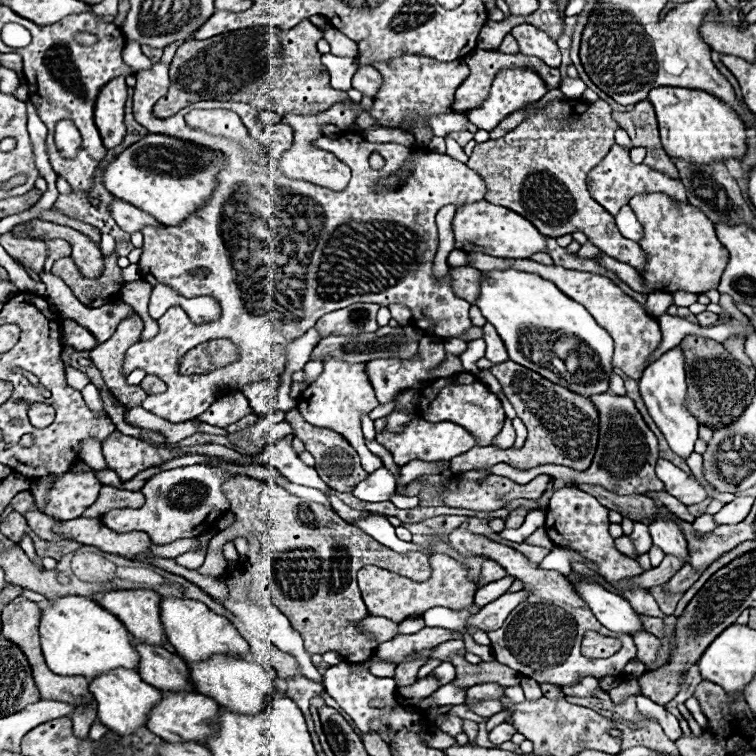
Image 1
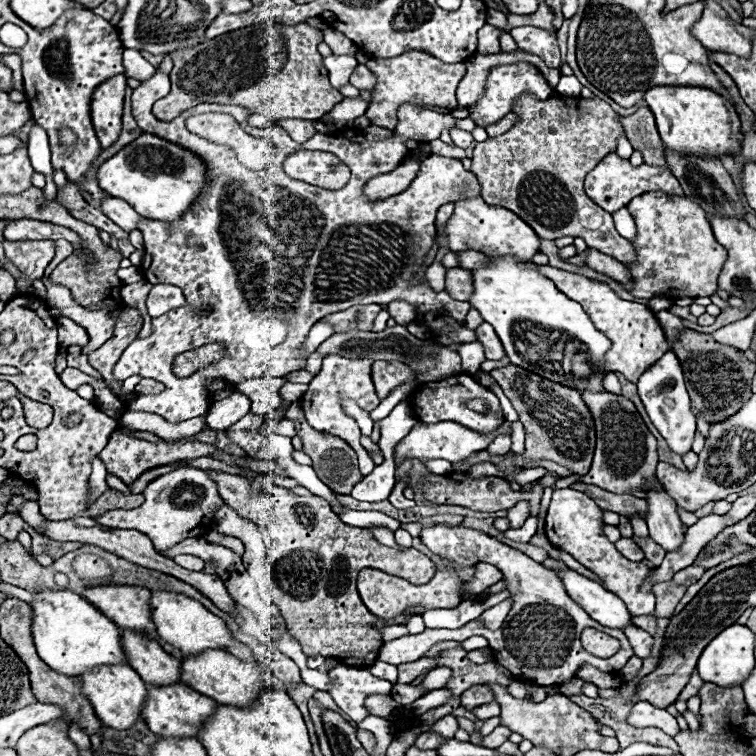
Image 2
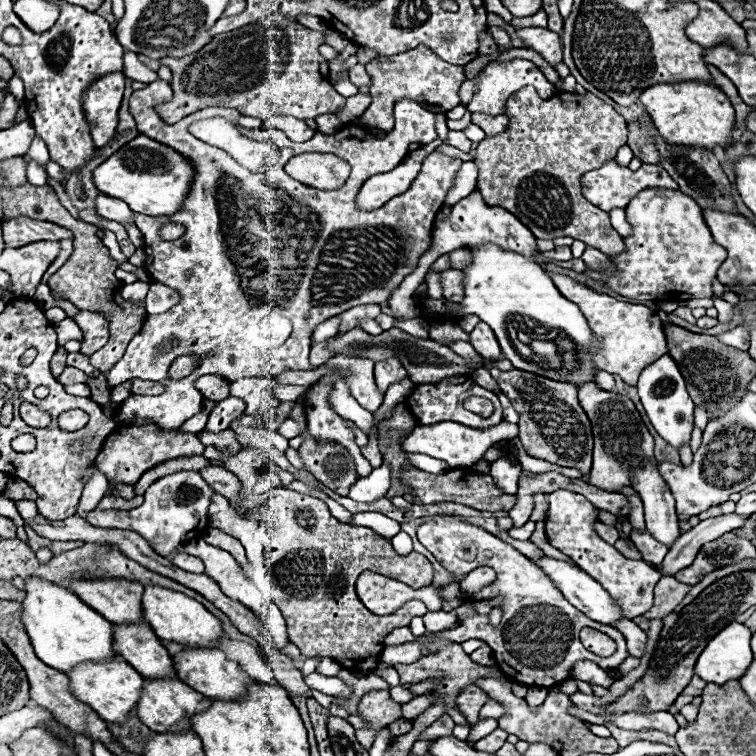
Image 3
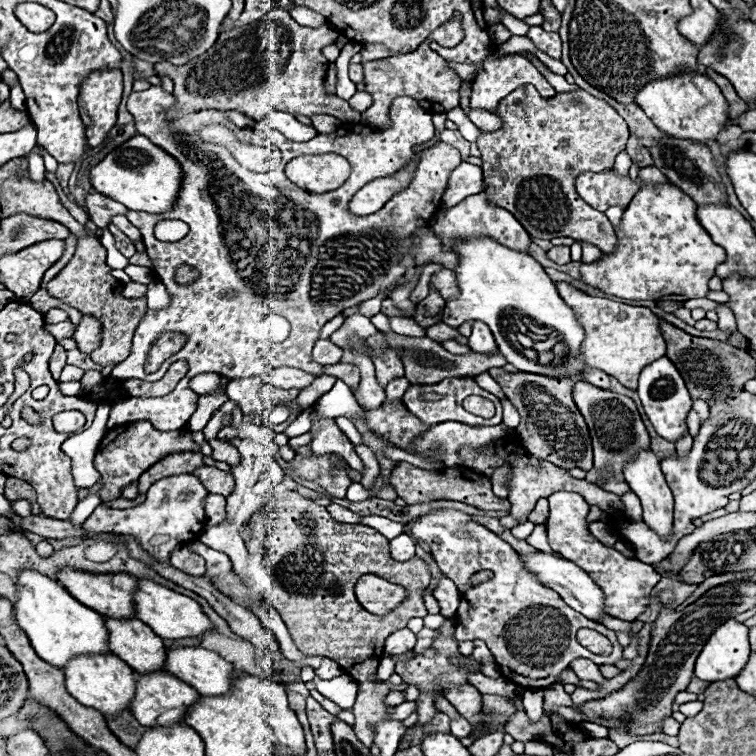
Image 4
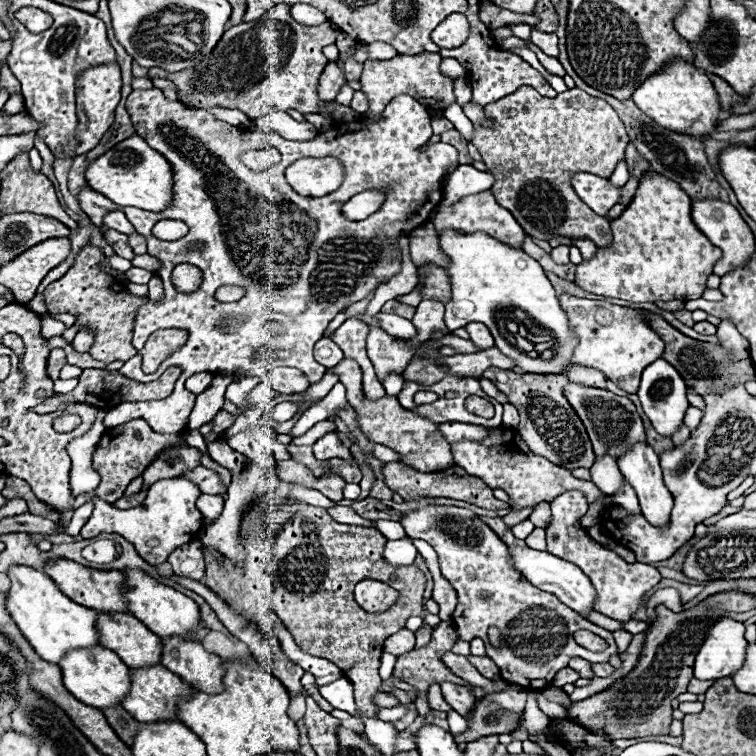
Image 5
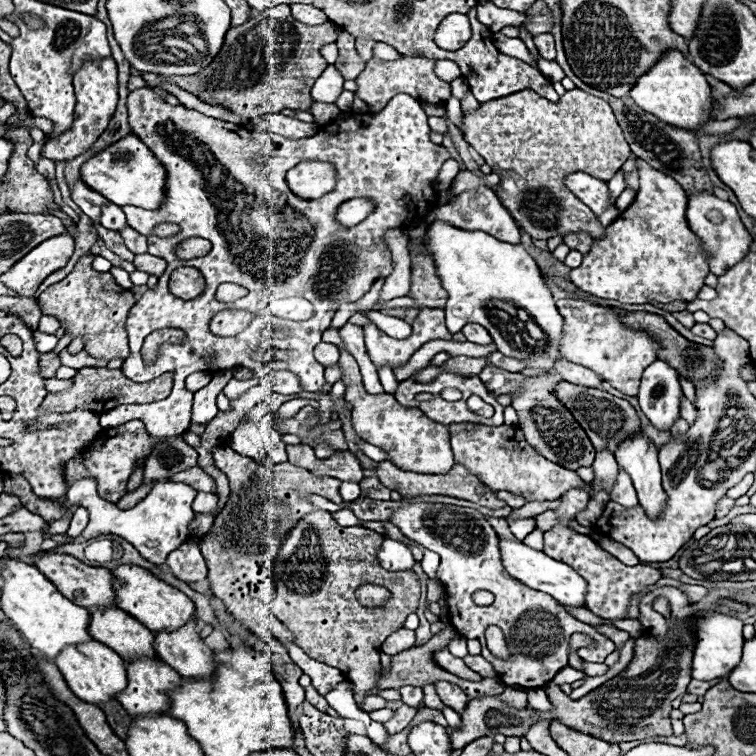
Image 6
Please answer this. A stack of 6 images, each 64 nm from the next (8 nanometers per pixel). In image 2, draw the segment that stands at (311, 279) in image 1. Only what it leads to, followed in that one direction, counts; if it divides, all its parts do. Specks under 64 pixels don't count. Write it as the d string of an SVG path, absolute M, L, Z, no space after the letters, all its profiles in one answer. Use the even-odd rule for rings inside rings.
M156 70L152 78L142 80L140 86L134 90L132 114L144 132L160 136L164 140L170 140L174 144L180 144L180 146L196 152L198 156L202 156L204 162L208 164L208 182L200 194L200 198L192 204L192 208L180 220L176 220L172 224L158 222L158 220L142 220L138 224L138 230L144 234L142 266L146 270L144 272L146 278L150 272L156 276L158 282L182 288L186 300L192 306L206 306L210 312L196 314L190 306L174 308L174 310L152 320L154 332L148 338L136 338L124 350L122 358L118 360L118 364L114 368L116 380L126 380L132 374L140 374L142 378L154 378L154 380L160 380L162 384L166 384L166 390L162 394L138 396L138 400L128 404L126 410L154 412L154 414L160 414L162 418L166 418L170 424L178 424L178 422L202 416L210 408L208 390L206 390L208 380L216 378L216 380L224 380L228 384L238 384L238 382L250 380L250 378L282 378L282 376L290 374L292 370L302 370L306 366L306 362L296 358L296 348L300 348L300 342L306 340L306 334L312 328L312 324L316 324L318 320L322 320L328 314L346 310L356 304L386 306L392 300L402 298L404 302L416 306L416 322L418 324L446 322L446 324L422 324L432 332L440 332L442 328L462 328L466 324L466 314L470 310L470 304L452 300L446 290L434 292L426 280L424 260L436 240L434 216L436 216L438 208L448 202L478 198L480 184L478 184L476 176L472 172L468 172L460 160L430 154L428 158L424 158L420 162L420 170L418 170L416 178L410 182L410 186L404 192L388 196L384 200L374 200L374 202L370 202L364 196L364 186L368 180L372 180L378 174L388 174L398 164L402 164L402 160L408 154L408 150L404 146L404 142L408 138L426 140L426 142L438 138L444 128L450 130L456 126L456 118L452 114L438 114L432 110L420 110L418 106L412 106L412 104L402 104L400 112L398 112L398 126L394 130L394 138L390 138L390 140L368 142L362 138L362 142L358 142L358 134L352 128L352 130L338 132L338 134L320 134L318 132L304 146L300 146L288 136L288 132L284 132L284 128L280 128L278 125L263 129L252 128L248 124L250 112L244 110L242 106L230 106L230 104L222 106L222 104L204 102L192 110L182 112L172 122L162 122L152 114L150 108L157 100L167 96L170 88L169 76L164 74L162 70ZM198 112L208 112L208 114L198 114ZM222 112L230 112L232 116L236 116L236 120L240 124L230 114L222 114ZM184 122L186 122L186 126L184 126ZM222 144L230 146L238 154L238 160L244 165L242 166L236 160L236 156L230 148L224 148ZM314 144L316 144L316 150L332 152L340 160L344 160L344 164L348 164L352 168L352 178L342 190L320 190L316 186L292 180L284 174L282 167L284 158L298 148L314 148ZM272 148L274 148L274 152L272 152ZM276 160L278 160L278 164L276 164ZM250 168L256 168L256 170ZM318 266L320 266L320 270L318 270ZM412 278L418 278L416 286L412 286ZM260 316L276 316L280 320L286 320L288 334L282 344L272 346L270 350L258 348L258 346L254 348L254 318L260 318ZM208 342L226 344L226 350L228 350L226 360L216 362L214 366L206 366L206 368L198 370L194 376L176 378L172 374L174 358L180 352L188 352L188 350L204 346Z

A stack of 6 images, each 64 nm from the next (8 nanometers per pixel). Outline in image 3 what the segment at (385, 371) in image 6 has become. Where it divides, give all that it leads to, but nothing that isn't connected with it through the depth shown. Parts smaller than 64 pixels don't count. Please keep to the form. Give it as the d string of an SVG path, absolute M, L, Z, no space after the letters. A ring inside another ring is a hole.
M405 378L396 384L392 384L384 395L382 405L374 412L374 418L382 418L395 405L400 402L405 402L414 387L415 384L409 378Z

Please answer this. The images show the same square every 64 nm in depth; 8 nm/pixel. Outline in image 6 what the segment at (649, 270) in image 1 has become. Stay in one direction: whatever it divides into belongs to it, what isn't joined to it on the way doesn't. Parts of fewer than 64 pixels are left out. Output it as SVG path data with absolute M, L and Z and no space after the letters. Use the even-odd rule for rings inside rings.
M636 160L636 166L640 168L640 188L634 198L634 202L606 228L606 236L602 240L596 240L592 250L584 256L582 264L570 272L570 280L576 288L598 296L598 298L610 298L620 300L624 304L646 304L646 302L674 302L684 300L690 302L698 296L698 292L704 286L704 278L708 276L708 260L710 256L702 248L702 240L690 230L686 220L686 208L688 208L688 196L672 180L670 176L664 176L662 172L656 172L652 166L648 166L644 160Z

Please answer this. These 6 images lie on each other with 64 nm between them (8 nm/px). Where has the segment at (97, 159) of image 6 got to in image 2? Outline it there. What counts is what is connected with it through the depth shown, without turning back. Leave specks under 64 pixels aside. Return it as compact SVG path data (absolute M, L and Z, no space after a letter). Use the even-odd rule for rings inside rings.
M142 134L98 168L98 182L102 190L114 198L126 200L144 218L174 222L200 196L206 186L206 170L204 160L200 160L192 150L180 148L160 136Z

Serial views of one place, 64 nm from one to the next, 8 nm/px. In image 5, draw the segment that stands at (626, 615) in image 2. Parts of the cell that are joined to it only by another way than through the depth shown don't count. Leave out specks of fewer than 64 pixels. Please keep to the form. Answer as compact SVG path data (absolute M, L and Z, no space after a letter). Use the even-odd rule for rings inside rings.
M510 546L510 554L512 554L514 568L518 572L522 572L524 578L528 578L534 586L538 586L544 592L556 594L560 598L560 602L564 602L566 606L570 606L578 614L594 612L596 590L592 588L592 582L588 580L588 576L584 576L584 572L580 572L580 568L576 568L576 564L570 564L566 560L560 560L558 556L552 556L552 554L540 552L540 550L532 550L532 548Z

